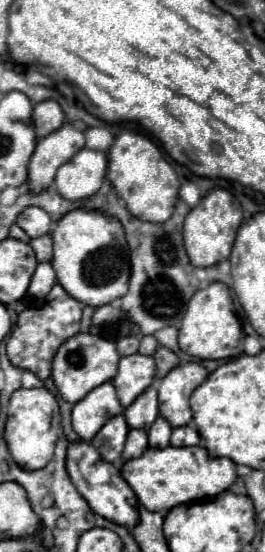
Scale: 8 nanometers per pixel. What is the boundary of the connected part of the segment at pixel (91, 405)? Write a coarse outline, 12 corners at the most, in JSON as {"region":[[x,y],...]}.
{"region":[[112,382],[74,404],[72,428],[90,442],[122,414]]}

